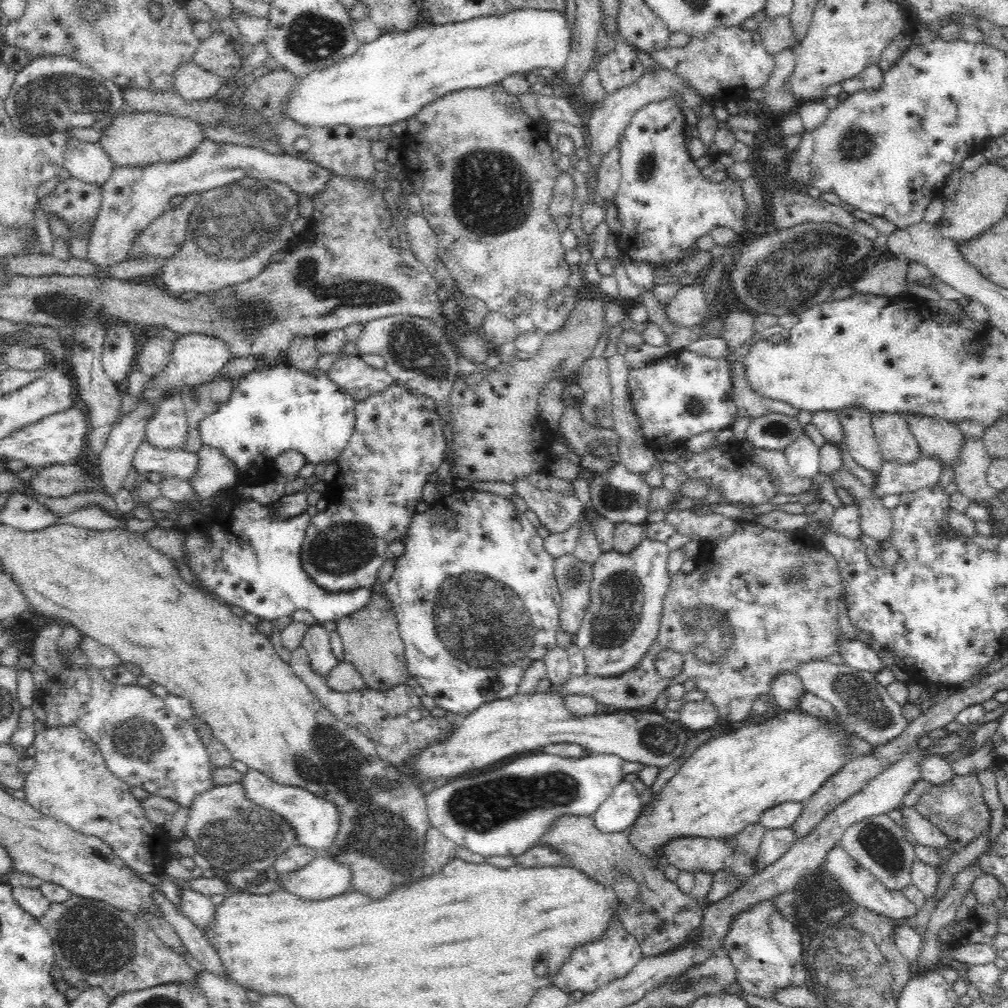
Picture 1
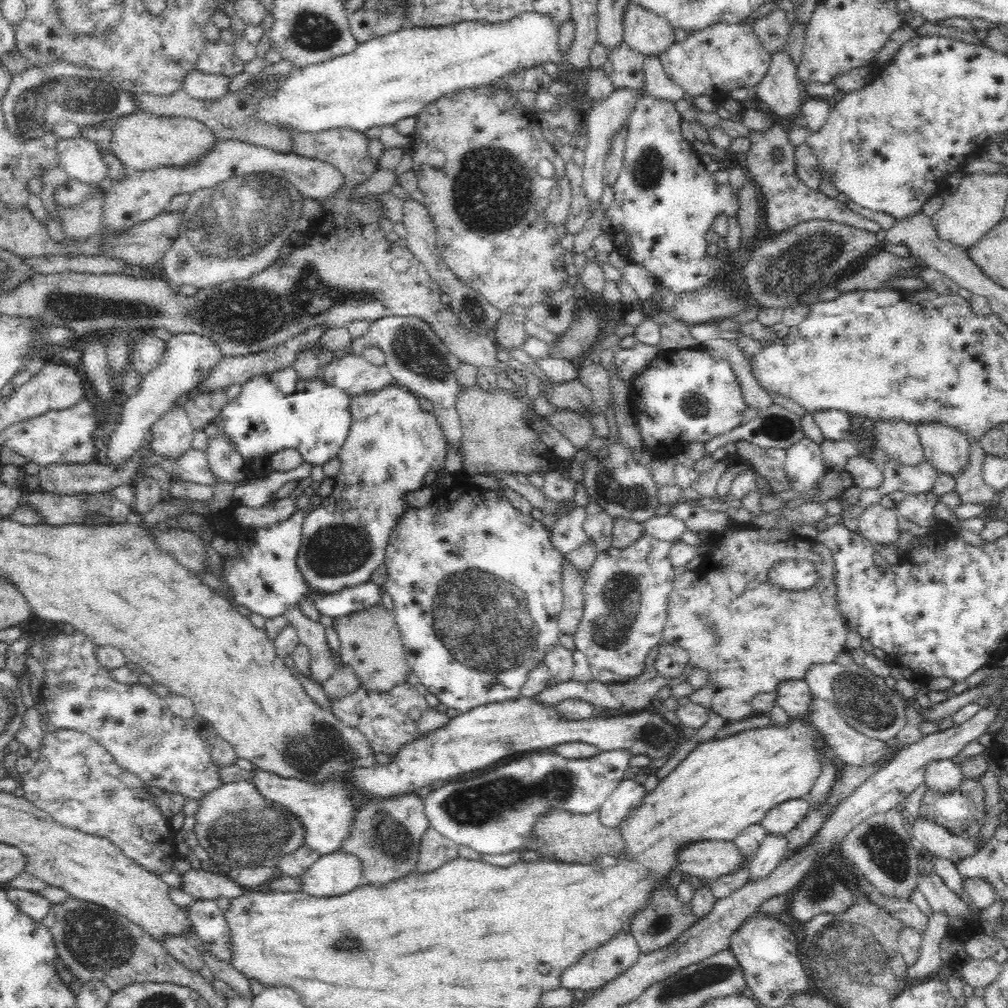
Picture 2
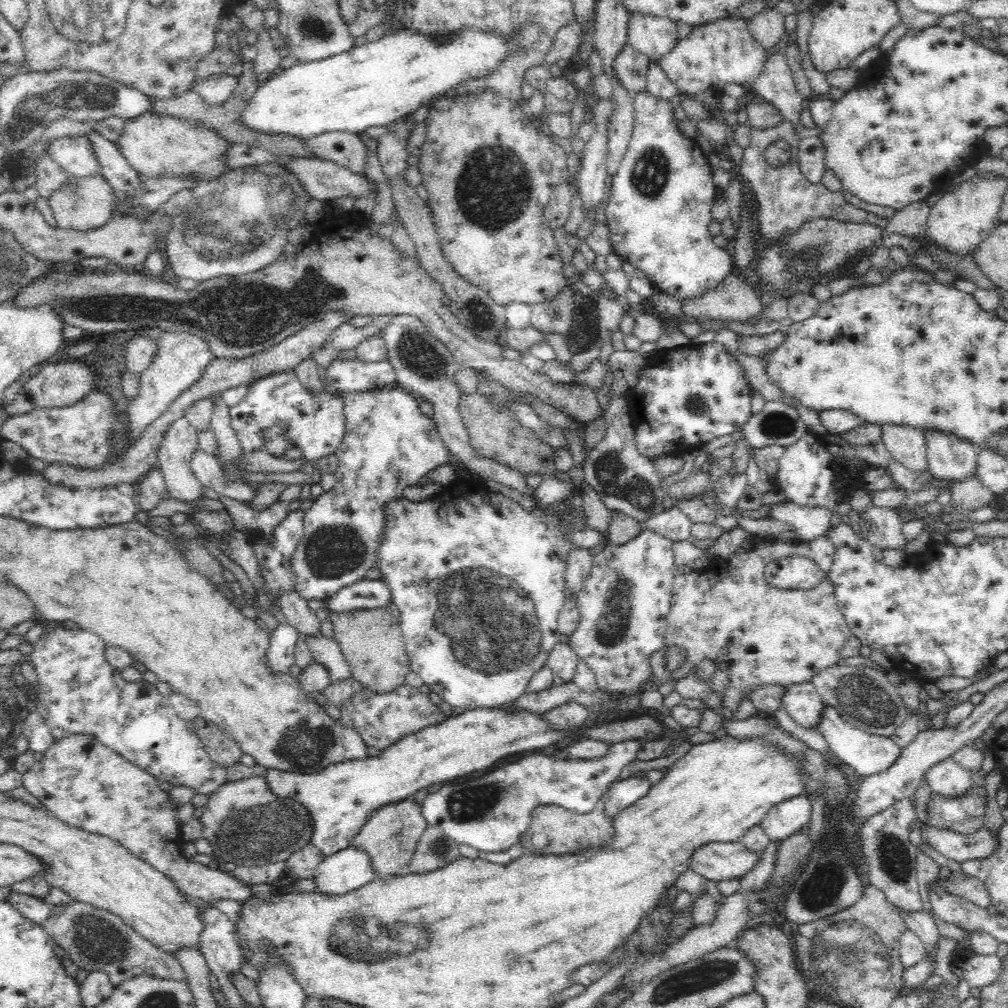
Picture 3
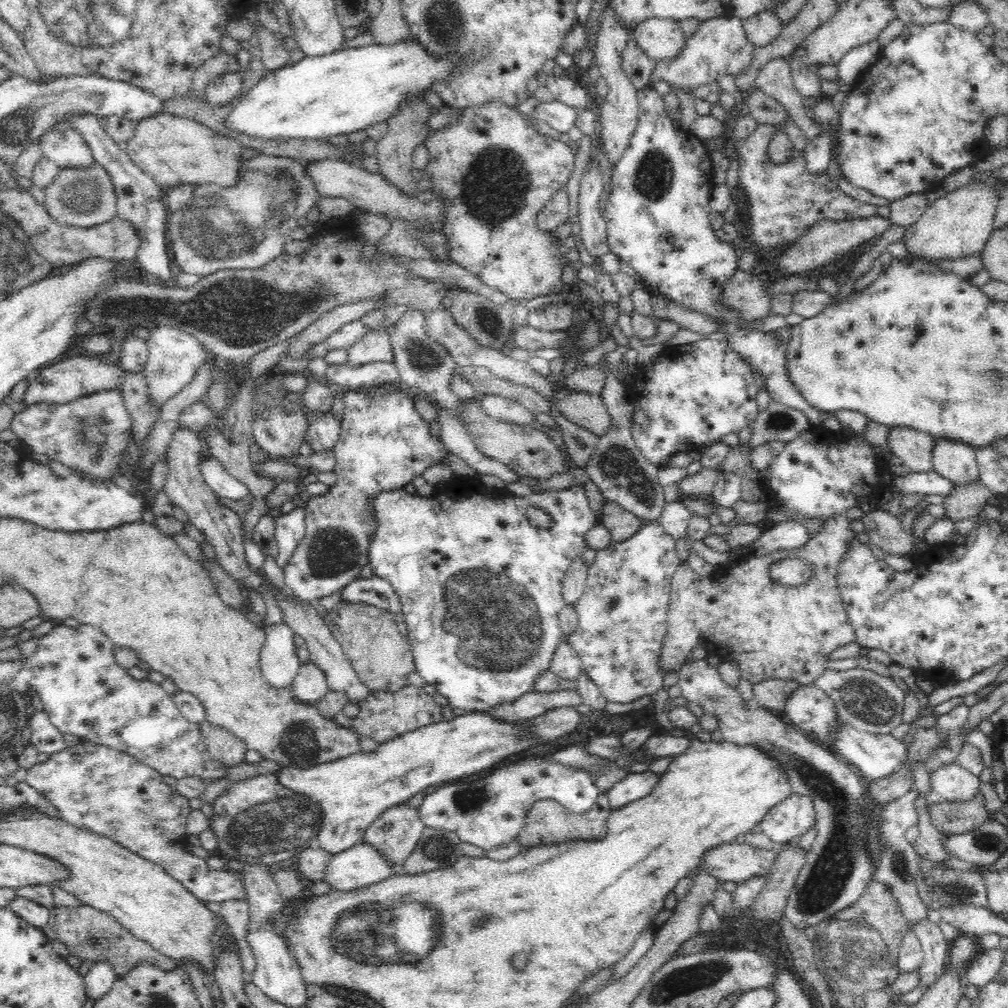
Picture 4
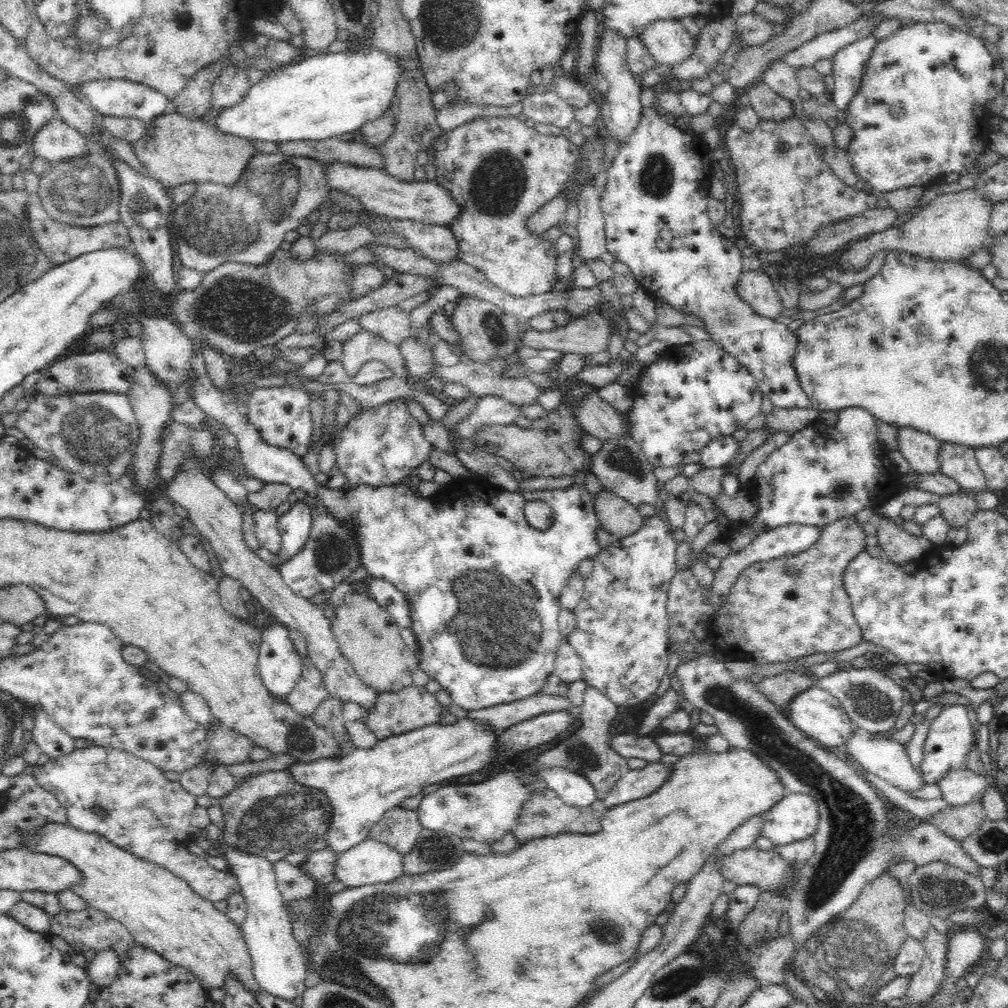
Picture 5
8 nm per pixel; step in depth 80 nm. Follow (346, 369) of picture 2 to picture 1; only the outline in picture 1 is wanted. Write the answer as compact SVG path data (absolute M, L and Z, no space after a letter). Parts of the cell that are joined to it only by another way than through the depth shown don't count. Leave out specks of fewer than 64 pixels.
M358 354L342 356L330 366L327 373L330 380L348 391L356 402L384 392L393 383L393 378L385 368L370 366L364 356Z

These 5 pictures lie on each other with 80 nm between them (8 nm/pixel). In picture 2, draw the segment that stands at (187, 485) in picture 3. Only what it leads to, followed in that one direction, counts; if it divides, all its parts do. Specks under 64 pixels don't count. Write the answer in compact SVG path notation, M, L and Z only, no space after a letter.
M173 404L152 424L147 440L156 454L173 461L191 448L194 431L185 408Z

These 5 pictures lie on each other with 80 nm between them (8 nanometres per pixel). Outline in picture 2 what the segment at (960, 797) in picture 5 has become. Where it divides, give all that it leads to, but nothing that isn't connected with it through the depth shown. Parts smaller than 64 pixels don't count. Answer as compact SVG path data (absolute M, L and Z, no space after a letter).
M952 759L931 762L926 767L925 783L928 788L940 793L947 793L959 787L966 777Z

